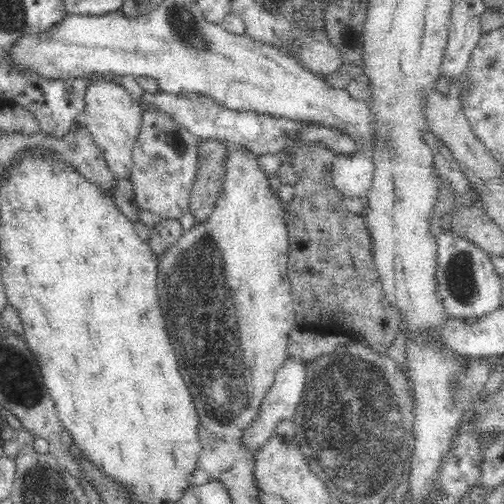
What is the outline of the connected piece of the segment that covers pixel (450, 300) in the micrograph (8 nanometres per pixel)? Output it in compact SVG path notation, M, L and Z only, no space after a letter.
M446 231L436 239L436 295L448 318L478 320L502 307L500 277L492 266L488 253L474 243Z

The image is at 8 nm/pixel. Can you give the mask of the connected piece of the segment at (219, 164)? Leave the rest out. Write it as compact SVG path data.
M217 138L200 139L198 165L189 196L189 208L195 222L200 223L211 214L226 178L226 160L230 145Z

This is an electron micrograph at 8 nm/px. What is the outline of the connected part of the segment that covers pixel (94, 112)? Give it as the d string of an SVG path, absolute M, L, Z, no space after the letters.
M93 80L85 92L85 114L82 126L102 151L109 169L116 178L129 178L133 166L132 150L142 124L143 110L126 89L108 80Z

